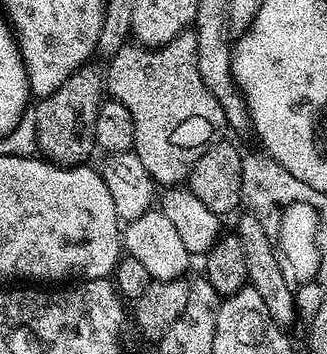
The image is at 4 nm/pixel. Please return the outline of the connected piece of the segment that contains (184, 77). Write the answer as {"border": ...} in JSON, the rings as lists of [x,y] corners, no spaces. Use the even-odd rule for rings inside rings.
{"border":[[[192,29],[184,30],[183,33],[175,36],[175,40],[171,40],[166,46],[158,46],[156,48],[142,48],[137,44],[127,44],[123,48],[119,48],[119,52],[115,52],[113,58],[108,59],[106,66],[109,67],[103,70],[104,89],[107,91],[108,97],[114,102],[123,104],[123,108],[127,108],[127,112],[131,112],[131,120],[135,120],[135,140],[133,141],[132,151],[139,156],[139,160],[143,160],[143,168],[147,168],[147,172],[153,177],[154,183],[160,184],[162,187],[173,188],[178,184],[184,183],[188,179],[195,162],[208,151],[209,146],[222,141],[224,134],[221,133],[226,133],[227,130],[225,113],[223,108],[219,108],[219,100],[215,100],[215,96],[211,96],[207,84],[203,84],[203,76],[199,76],[196,33]]]}

